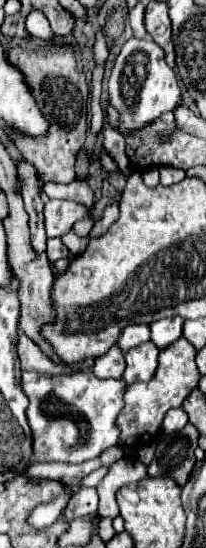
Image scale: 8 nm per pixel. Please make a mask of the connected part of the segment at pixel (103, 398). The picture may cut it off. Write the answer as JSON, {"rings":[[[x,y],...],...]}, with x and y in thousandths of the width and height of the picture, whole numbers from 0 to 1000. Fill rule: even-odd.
{"rings":[[[432,675],[306,686],[112,679],[102,708],[141,726],[131,763],[160,785],[170,843],[393,847],[578,810],[578,785],[558,766],[597,741],[597,693],[490,693]]]}

